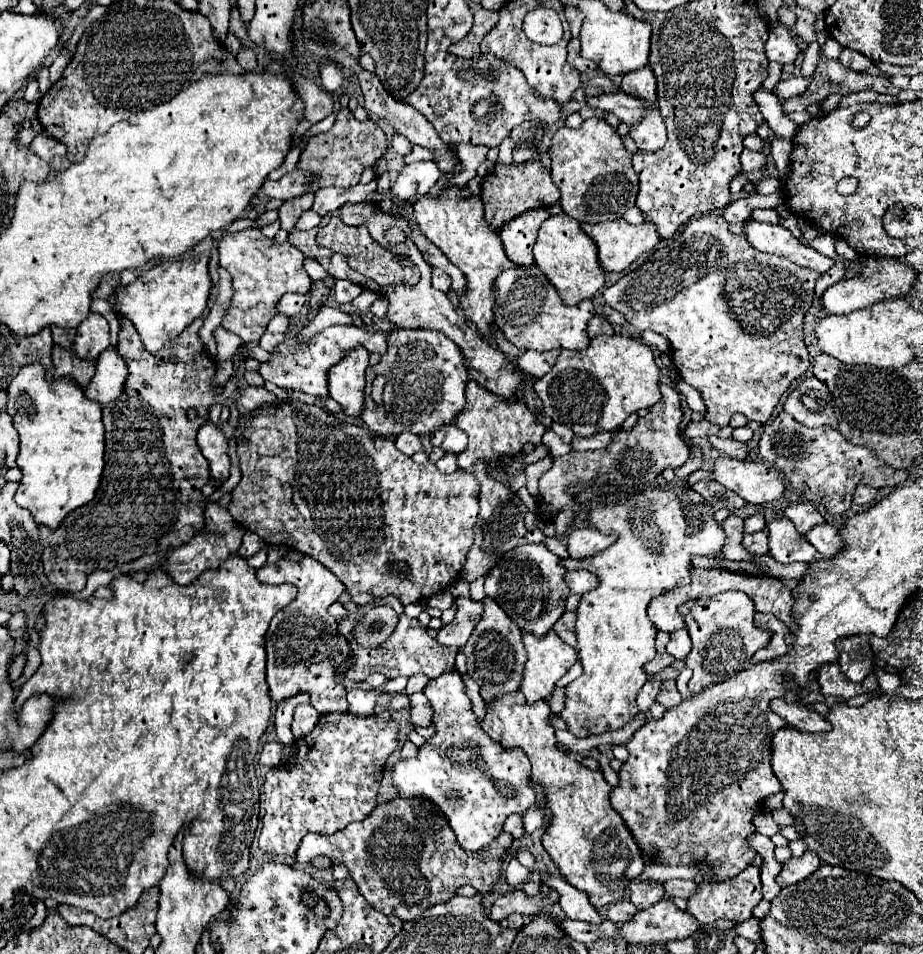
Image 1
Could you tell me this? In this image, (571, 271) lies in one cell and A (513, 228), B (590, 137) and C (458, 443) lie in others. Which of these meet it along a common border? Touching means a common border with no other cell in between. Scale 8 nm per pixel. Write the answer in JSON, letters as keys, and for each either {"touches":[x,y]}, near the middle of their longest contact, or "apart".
{"A":{"touches":[536,238]},"B":{"touches":[571,217]},"C":"apart"}

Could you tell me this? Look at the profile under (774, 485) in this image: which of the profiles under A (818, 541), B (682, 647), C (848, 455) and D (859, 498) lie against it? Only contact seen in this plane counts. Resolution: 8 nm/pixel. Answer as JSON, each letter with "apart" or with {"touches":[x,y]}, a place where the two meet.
{"A":"apart","B":"apart","C":{"touches":[777,470]},"D":"apart"}

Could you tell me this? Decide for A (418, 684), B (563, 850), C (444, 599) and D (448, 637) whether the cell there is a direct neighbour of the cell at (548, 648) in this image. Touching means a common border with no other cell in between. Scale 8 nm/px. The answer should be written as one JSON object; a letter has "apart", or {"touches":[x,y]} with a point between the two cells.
{"A":"apart","B":{"touches":[526,700]},"C":"apart","D":"apart"}

